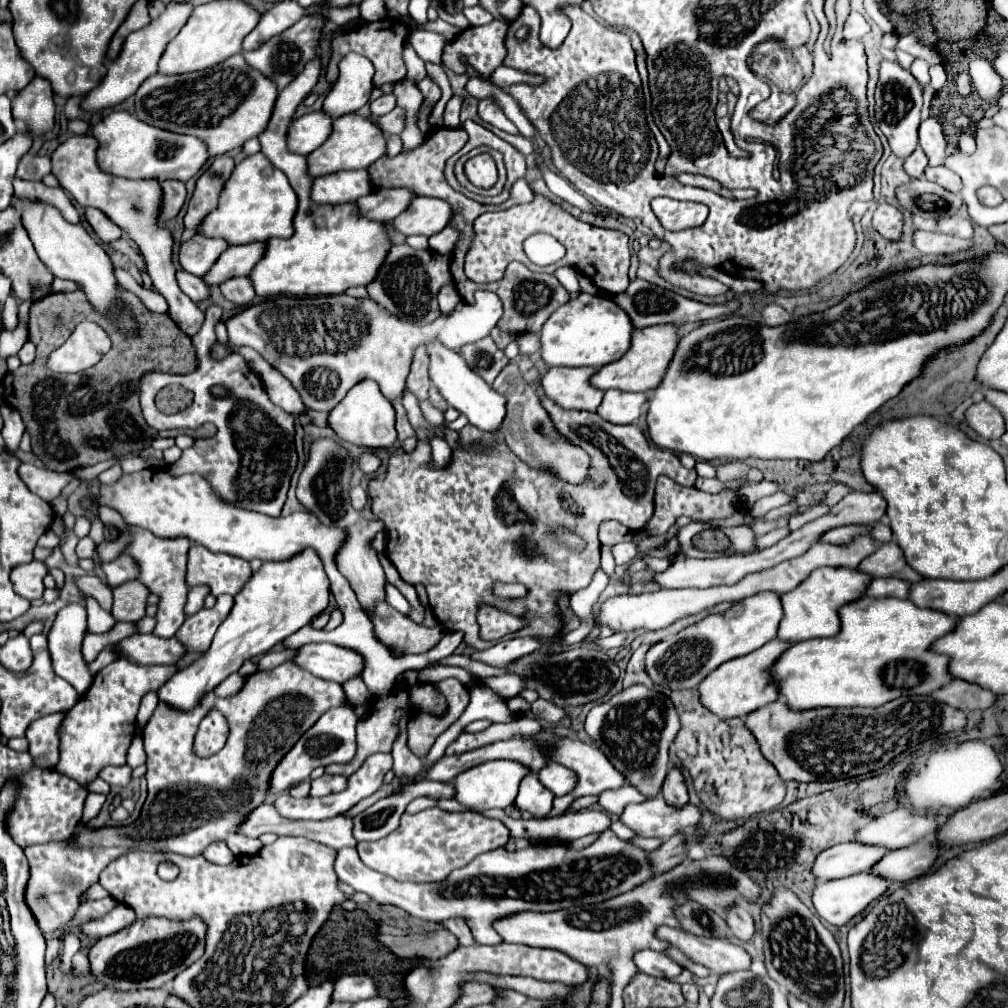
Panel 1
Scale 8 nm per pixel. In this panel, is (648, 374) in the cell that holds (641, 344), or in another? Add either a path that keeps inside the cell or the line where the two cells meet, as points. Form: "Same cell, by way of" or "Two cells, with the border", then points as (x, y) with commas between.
Same cell, by way of (646, 359)

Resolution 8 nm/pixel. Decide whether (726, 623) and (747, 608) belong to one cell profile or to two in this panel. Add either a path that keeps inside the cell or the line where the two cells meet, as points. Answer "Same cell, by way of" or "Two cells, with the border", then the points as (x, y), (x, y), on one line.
Same cell, by way of (739, 625)

